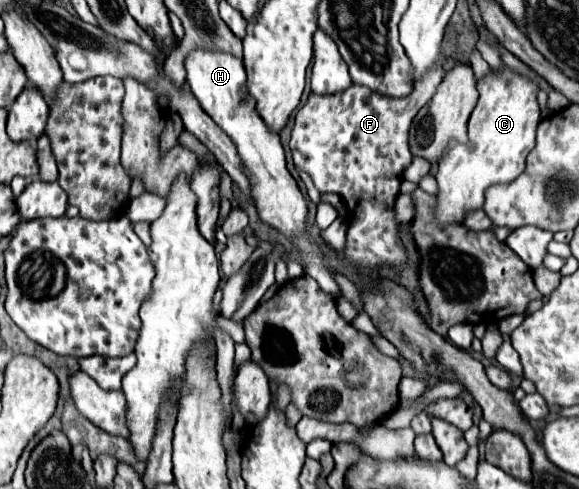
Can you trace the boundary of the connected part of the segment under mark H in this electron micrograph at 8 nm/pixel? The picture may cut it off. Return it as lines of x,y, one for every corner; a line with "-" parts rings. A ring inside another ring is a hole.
196,50
186,58
188,84
192,94
198,98
202,110
218,124
218,128
232,140
236,152
240,156
242,168
250,182
250,194
258,208
258,216
264,224
282,232
296,250
300,250
302,260
306,262
304,274
312,276
322,290
326,290
332,298
340,298
340,286
336,284
332,270
324,266
324,256
318,246
310,240
306,232
306,200
286,168
284,148
276,132
270,132
266,122
258,116
254,108
254,100
246,92
246,70
240,58
234,58
224,52
206,52

